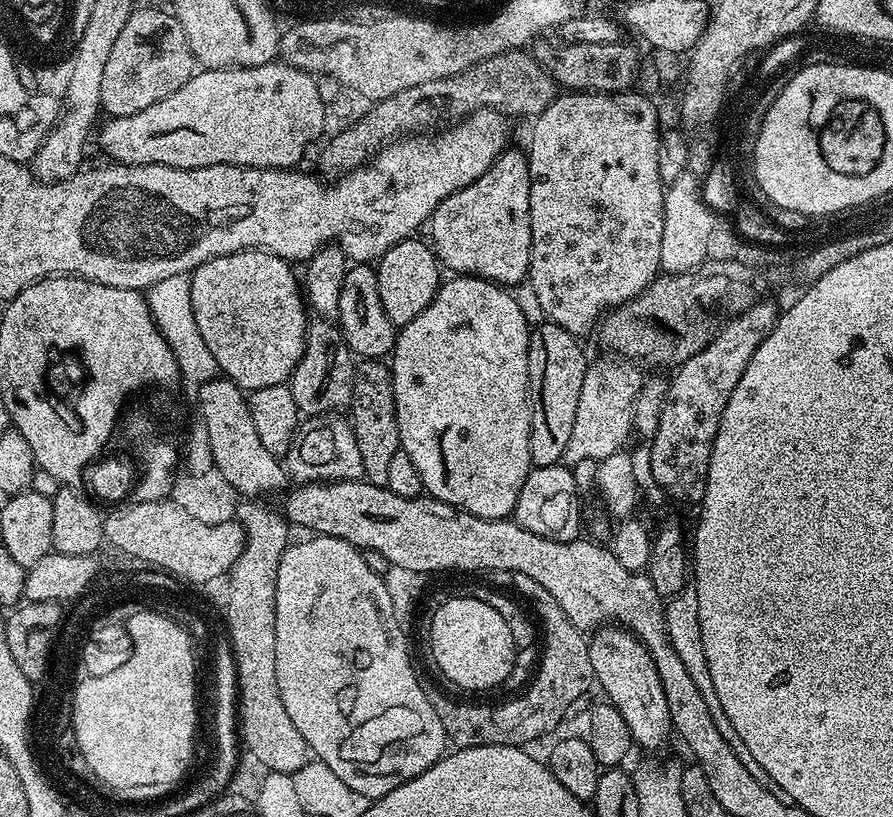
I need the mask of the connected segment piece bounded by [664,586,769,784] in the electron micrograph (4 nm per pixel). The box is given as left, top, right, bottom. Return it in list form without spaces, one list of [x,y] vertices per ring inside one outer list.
[[[684,587],[676,596],[667,601],[664,610],[664,625],[668,631],[668,641],[674,646],[678,658],[682,658],[682,666],[686,666],[686,671],[689,672],[691,680],[694,681],[694,686],[698,686],[698,694],[702,694],[706,706],[710,706],[714,726],[718,726],[718,730],[726,738],[726,742],[732,744],[734,754],[738,754],[738,758],[744,763],[746,770],[750,770],[750,774],[754,774],[754,778],[758,778],[758,782],[768,784],[769,778],[766,770],[762,770],[762,766],[758,766],[758,762],[754,762],[754,758],[750,758],[750,754],[744,743],[738,738],[734,726],[730,726],[730,722],[718,702],[718,694],[714,694],[714,682],[710,682],[710,670],[706,666],[706,652],[702,650],[702,626],[698,622],[698,594],[695,587]]]

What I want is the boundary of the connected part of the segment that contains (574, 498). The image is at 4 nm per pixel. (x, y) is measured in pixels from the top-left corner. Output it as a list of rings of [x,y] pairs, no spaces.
[[[563,463],[533,467],[518,494],[514,519],[523,528],[530,530],[530,534],[538,534],[554,542],[570,542],[577,539],[582,532],[580,499],[582,493],[576,487],[576,474],[571,467]]]

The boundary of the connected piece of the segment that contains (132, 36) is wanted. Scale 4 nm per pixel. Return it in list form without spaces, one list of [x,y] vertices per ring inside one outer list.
[[[135,7],[118,34],[118,40],[110,50],[110,56],[106,58],[106,68],[102,70],[102,94],[100,95],[101,109],[109,117],[129,116],[146,110],[146,106],[154,106],[154,102],[162,102],[178,86],[182,86],[194,74],[194,61],[192,51],[186,42],[186,34],[181,24],[173,13],[168,13],[156,8]]]

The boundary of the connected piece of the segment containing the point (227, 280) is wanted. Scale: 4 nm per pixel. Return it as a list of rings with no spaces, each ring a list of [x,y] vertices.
[[[245,250],[208,260],[202,266],[198,266],[195,272],[191,273],[194,318],[198,322],[198,330],[202,334],[202,342],[206,342],[206,346],[210,346],[210,354],[214,354],[217,369],[227,379],[233,380],[239,388],[251,390],[261,388],[262,386],[274,386],[275,384],[285,383],[291,377],[292,371],[296,369],[298,361],[302,358],[302,354],[304,353],[304,339],[308,333],[310,316],[304,313],[304,310],[306,311],[306,300],[302,295],[302,284],[299,279],[296,281],[296,276],[292,273],[292,268],[293,265],[289,261],[283,260],[281,256],[275,256],[269,252],[259,250]]]

